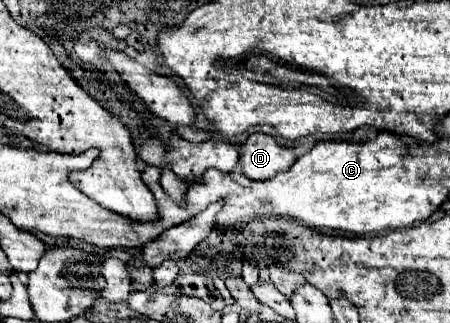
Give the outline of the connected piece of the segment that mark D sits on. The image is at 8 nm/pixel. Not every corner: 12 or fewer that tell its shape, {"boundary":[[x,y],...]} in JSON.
{"boundary":[[252,133],[240,145],[240,171],[254,181],[288,171],[296,155]]}

